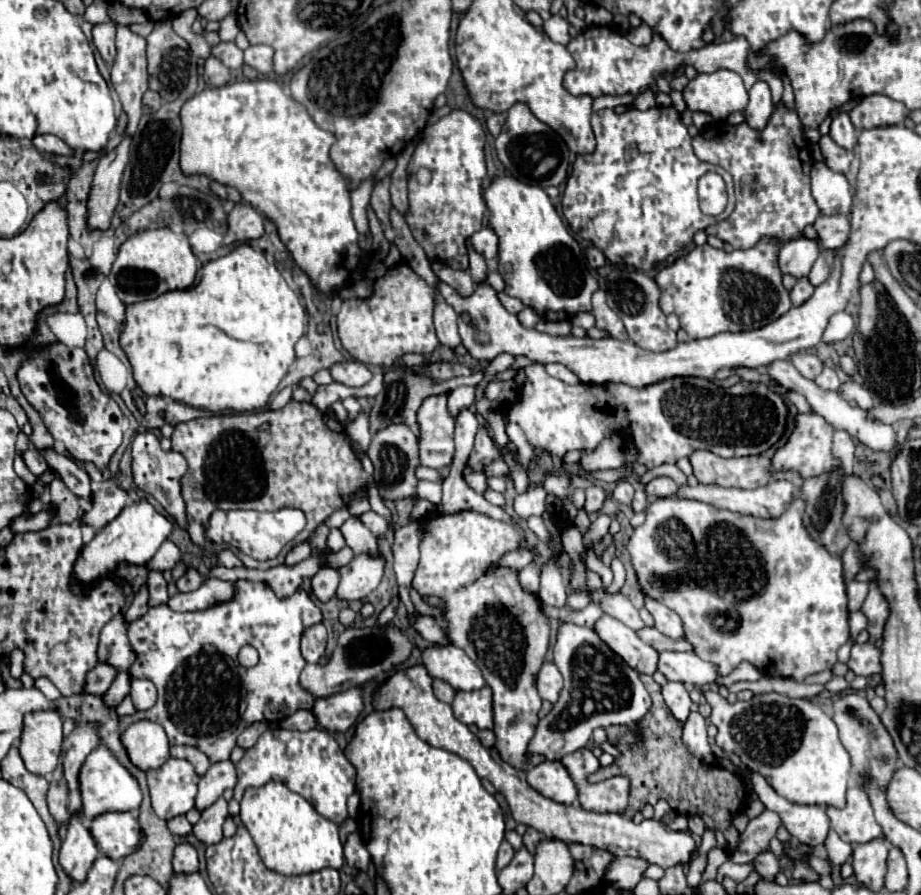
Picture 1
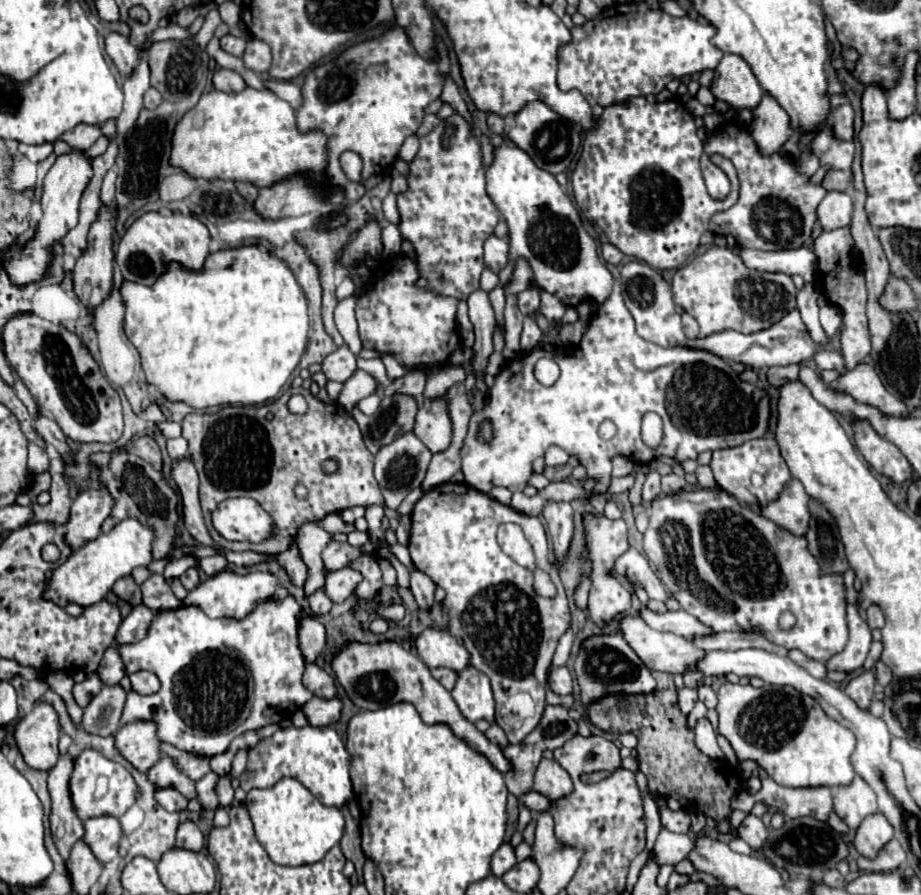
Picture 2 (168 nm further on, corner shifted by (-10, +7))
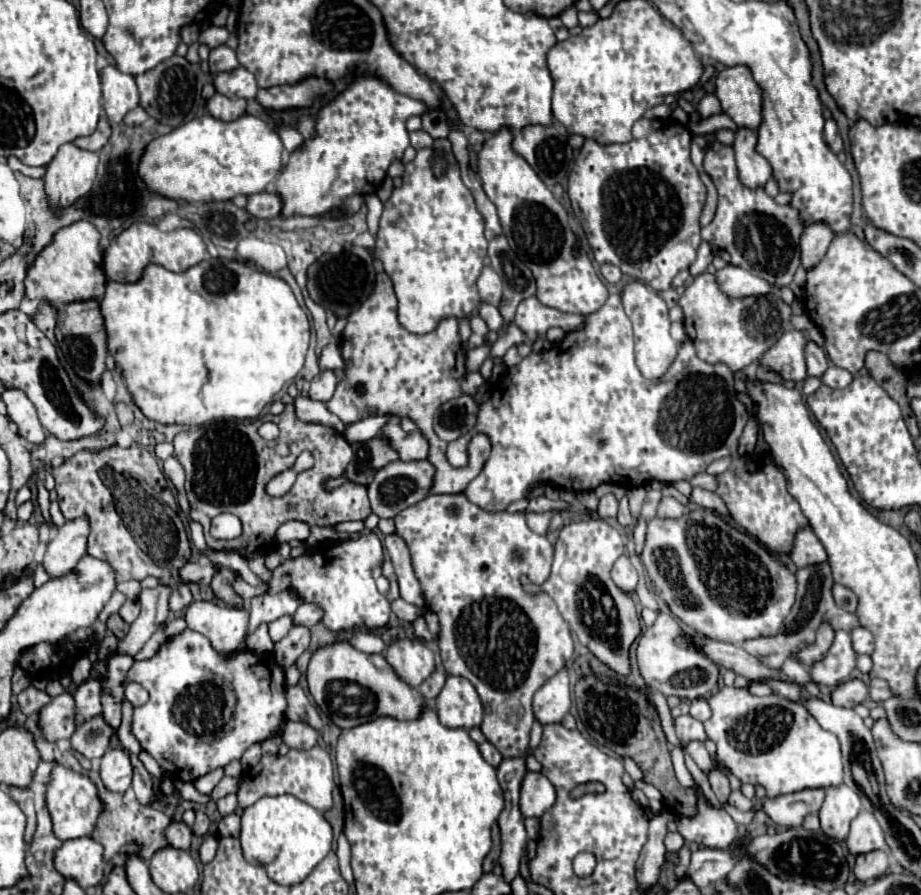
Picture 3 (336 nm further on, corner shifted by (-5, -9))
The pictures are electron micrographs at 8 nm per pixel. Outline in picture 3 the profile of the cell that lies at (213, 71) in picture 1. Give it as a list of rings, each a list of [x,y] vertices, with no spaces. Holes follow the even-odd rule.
[[[214,94],[208,100],[208,112],[218,120],[236,120],[246,110],[246,100],[242,98],[228,98],[224,94]]]

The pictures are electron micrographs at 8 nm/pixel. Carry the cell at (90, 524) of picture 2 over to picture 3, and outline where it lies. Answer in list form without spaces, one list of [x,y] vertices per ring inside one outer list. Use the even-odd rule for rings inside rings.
[[[86,516],[68,520],[58,528],[56,538],[48,544],[44,556],[44,568],[50,576],[64,576],[74,570],[78,560],[86,554],[86,542],[90,534],[90,522]]]

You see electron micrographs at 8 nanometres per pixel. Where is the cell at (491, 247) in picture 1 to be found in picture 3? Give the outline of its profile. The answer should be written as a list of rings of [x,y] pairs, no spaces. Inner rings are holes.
[[[484,266],[480,276],[478,276],[478,292],[480,298],[488,304],[498,306],[500,298],[502,298],[502,280],[500,276],[494,272],[492,266]]]

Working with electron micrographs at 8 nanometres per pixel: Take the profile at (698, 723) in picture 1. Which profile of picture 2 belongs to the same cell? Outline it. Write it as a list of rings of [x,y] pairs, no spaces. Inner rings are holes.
[[[701,718],[697,722],[697,726],[695,726],[695,744],[709,758],[713,758],[713,760],[721,760],[723,758],[723,752],[721,752],[719,744],[717,744],[715,728],[711,726],[711,722],[707,718]]]

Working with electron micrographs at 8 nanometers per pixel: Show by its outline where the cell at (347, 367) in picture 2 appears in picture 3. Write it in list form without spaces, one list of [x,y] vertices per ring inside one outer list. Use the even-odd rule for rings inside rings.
[[[322,370],[312,382],[310,382],[310,390],[308,396],[312,400],[320,400],[320,402],[328,402],[330,396],[334,396],[334,388],[338,386],[338,376],[334,374],[334,370]]]

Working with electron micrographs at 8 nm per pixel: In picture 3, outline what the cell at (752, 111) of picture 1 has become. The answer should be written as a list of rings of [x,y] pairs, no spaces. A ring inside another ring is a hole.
[[[740,128],[732,144],[734,154],[736,154],[740,182],[748,188],[764,186],[772,178],[772,168],[768,160],[756,152],[756,142],[758,142],[758,136],[754,130]]]

